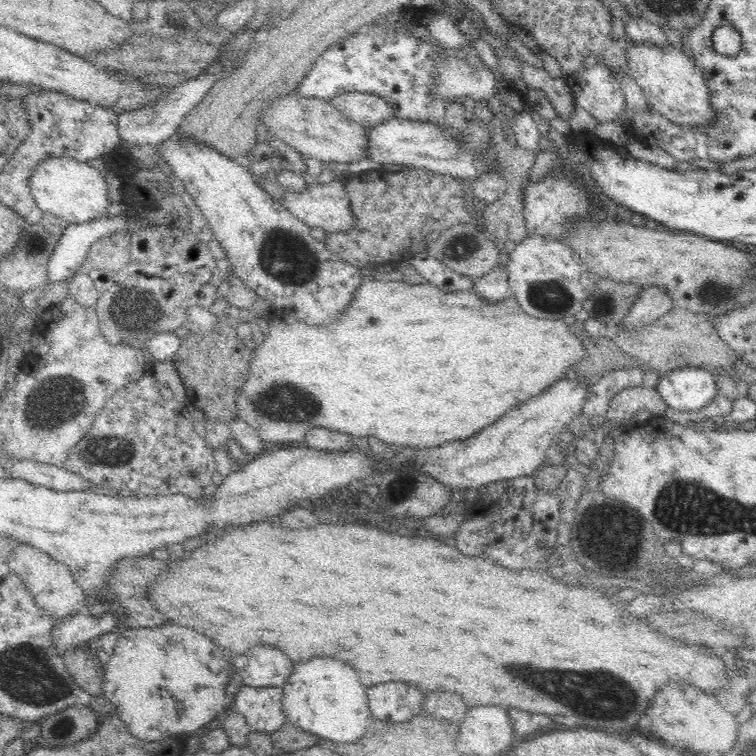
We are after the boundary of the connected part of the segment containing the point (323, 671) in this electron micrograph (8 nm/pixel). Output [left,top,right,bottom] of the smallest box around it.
[282,658,370,742]

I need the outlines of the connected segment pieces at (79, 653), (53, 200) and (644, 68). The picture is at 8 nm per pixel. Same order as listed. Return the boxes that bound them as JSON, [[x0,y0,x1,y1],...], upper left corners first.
[[63,648,102,696],[29,157,110,225],[628,42,716,128]]

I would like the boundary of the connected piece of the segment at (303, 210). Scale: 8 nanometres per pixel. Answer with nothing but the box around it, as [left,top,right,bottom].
[281,172,355,236]

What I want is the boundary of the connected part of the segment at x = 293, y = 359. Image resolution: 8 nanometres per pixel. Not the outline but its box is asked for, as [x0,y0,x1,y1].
[235,279,586,448]

